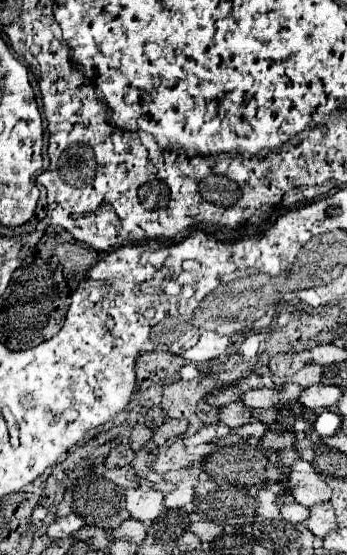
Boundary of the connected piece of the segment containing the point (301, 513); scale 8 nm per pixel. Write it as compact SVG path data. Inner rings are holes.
M289 503L289 507L283 507L283 517L285 519L299 519L299 517L307 519L309 517L309 509L299 505L299 503Z

